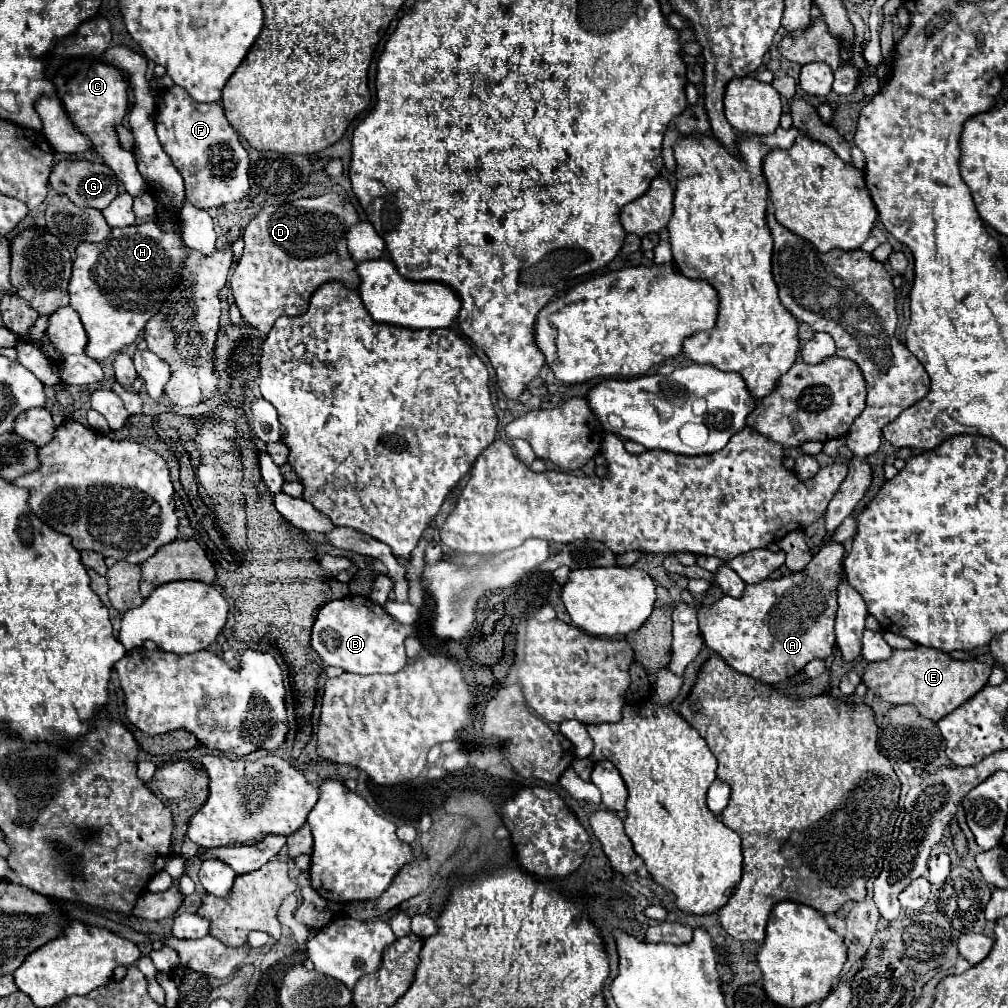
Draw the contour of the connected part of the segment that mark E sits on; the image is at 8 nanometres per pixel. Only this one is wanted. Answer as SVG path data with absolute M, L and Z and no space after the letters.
M917 645L915 649L893 649L893 655L889 659L869 663L861 681L883 701L891 705L915 705L921 717L937 723L961 707L961 703L969 701L977 691L981 691L989 675L991 667L985 663L957 661L943 651Z

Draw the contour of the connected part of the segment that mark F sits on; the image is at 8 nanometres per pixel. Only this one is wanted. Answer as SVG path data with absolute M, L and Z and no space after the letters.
M173 85L171 89L165 89L161 93L161 99L157 103L155 113L155 129L161 147L177 167L177 171L183 175L187 201L191 201L199 209L211 209L221 207L227 203L239 203L249 195L249 155L245 147L241 145L239 133L233 129L233 125L225 119L223 105L221 103L197 103L193 97L187 95L187 91L179 85Z

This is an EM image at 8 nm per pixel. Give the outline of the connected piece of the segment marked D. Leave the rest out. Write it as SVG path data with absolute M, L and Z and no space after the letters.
M337 193L265 207L243 231L243 257L229 283L247 323L267 333L277 317L305 313L311 293L321 283L333 279L343 281L349 289L357 289L361 277L345 243L345 235L353 223L359 223L355 207Z

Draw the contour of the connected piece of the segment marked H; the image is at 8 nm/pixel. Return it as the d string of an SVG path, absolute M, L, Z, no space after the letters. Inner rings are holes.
M157 221L111 229L109 239L101 243L81 243L75 249L69 297L89 337L85 355L101 361L133 345L169 291L181 283L185 259L183 239L175 231L161 231Z

